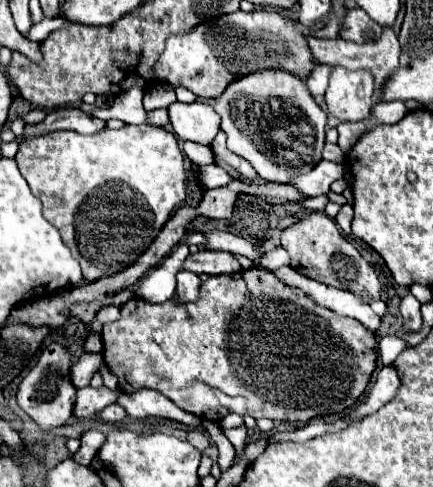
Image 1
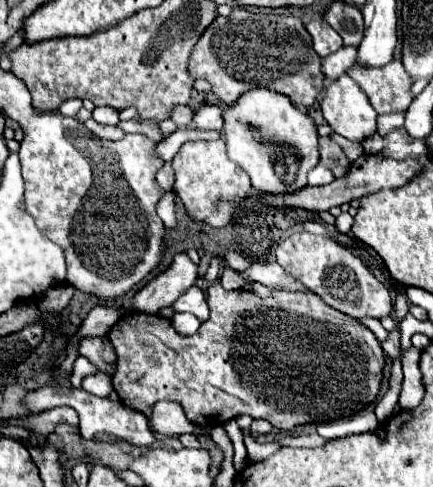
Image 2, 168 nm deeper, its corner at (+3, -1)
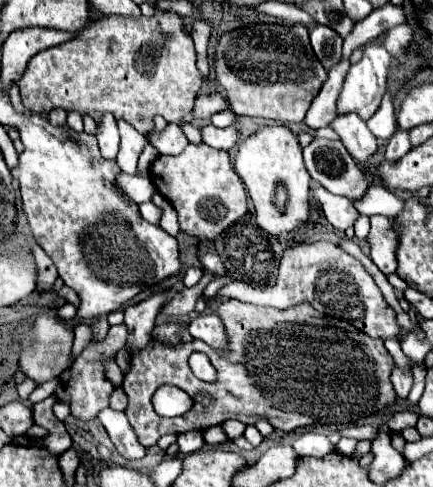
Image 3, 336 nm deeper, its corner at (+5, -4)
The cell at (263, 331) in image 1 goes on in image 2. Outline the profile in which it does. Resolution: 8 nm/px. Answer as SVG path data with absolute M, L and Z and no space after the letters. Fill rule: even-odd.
M219 280L209 286L207 298L211 318L193 336L181 336L167 318L145 312L127 312L111 328L107 340L117 356L111 380L125 406L149 416L155 402L175 400L183 406L187 418L201 426L221 426L231 418L247 414L251 418L265 418L279 430L291 430L307 422L347 418L375 402L385 354L373 332L359 320L327 306L315 294L273 292L261 298L249 290L225 290ZM235 364L259 364L257 384L255 376L253 382L249 382L249 372L235 370Z

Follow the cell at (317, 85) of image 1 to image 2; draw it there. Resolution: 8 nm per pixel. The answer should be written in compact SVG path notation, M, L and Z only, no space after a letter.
M341 48L337 54L331 54L329 58L323 58L323 74L327 80L335 80L337 76L341 76L345 72L345 68L349 68L349 64L353 64L353 60L357 58L357 48Z

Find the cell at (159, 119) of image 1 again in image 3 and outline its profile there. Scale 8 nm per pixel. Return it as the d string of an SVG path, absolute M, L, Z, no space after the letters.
M203 93L195 101L193 115L195 115L195 119L209 119L211 115L221 113L225 109L229 109L229 103L221 93Z

